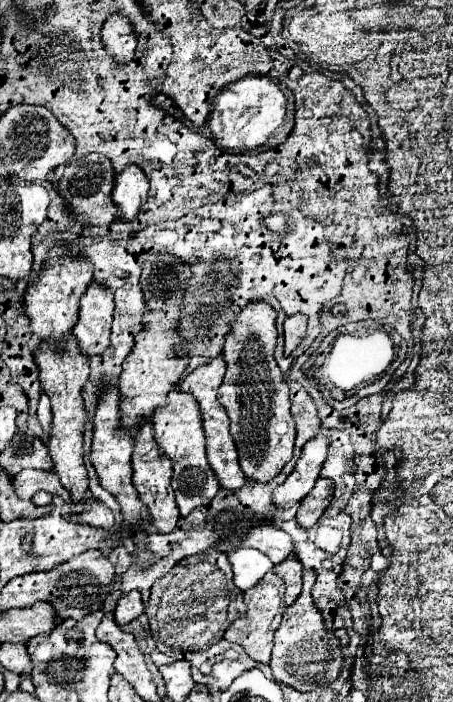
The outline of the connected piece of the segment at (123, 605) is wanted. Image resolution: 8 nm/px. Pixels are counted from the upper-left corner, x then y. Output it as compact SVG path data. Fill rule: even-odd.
M130 591L128 595L122 595L118 599L114 619L116 619L118 625L124 625L124 623L130 623L132 619L136 619L142 613L144 613L144 603L142 603L140 591Z

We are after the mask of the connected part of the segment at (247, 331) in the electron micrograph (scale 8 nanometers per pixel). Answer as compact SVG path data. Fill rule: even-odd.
M252 301L232 321L226 341L224 359L226 375L218 389L218 401L230 417L230 433L238 447L240 467L246 479L268 483L292 459L296 429L290 413L290 391L274 359L276 349L276 311L264 301Z

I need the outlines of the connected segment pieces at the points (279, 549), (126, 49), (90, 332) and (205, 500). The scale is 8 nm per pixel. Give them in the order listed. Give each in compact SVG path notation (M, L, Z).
M260 525L256 529L250 529L244 535L242 545L248 545L248 547L262 551L264 555L270 557L270 561L274 565L286 561L290 555L296 555L294 539L286 531L282 531L274 525Z
M124 13L108 15L104 29L102 29L102 41L108 53L116 57L116 61L128 63L134 57L136 33L134 33L130 19Z
M94 279L80 297L80 317L72 333L82 353L100 355L110 345L110 325L114 315L114 295L104 283Z
M174 385L172 391L168 393L166 405L160 405L154 411L152 421L154 421L154 435L160 449L172 461L172 469L174 469L172 487L176 491L176 503L178 503L180 515L186 517L192 509L200 505L210 505L220 485L216 481L214 471L210 469L210 463L204 451L204 431L202 431L202 417L200 417L198 401L188 393L182 393L178 385Z

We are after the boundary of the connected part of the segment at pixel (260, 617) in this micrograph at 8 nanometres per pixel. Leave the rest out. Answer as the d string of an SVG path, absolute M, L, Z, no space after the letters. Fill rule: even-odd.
M268 571L252 589L248 589L244 593L244 603L246 603L246 613L242 617L238 617L226 629L224 639L242 645L246 649L246 653L254 661L258 661L258 663L270 663L270 651L272 651L272 645L274 645L274 633L280 627L282 615L286 611L282 579L274 571Z

